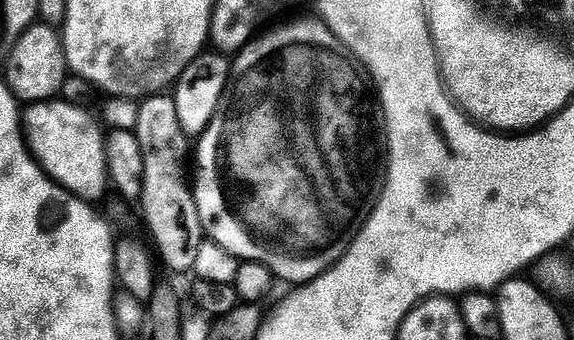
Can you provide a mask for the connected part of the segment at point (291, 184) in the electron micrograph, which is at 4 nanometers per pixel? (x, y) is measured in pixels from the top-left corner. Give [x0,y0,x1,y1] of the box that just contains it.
[192,17,384,284]

